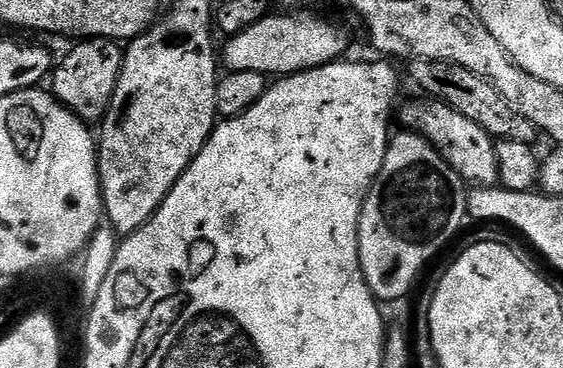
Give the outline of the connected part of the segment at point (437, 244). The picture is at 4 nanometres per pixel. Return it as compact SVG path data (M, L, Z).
M401 132L387 148L383 168L374 180L361 209L359 220L359 260L371 291L382 303L397 302L417 282L421 269L456 236L467 222L467 183L445 163L443 156L421 135Z

